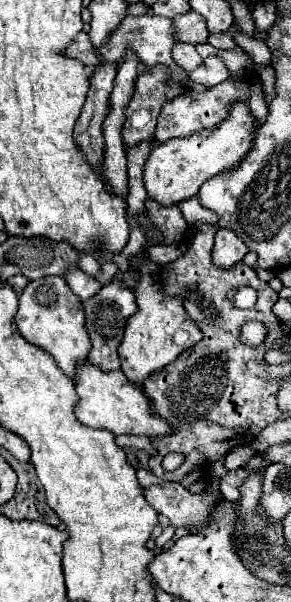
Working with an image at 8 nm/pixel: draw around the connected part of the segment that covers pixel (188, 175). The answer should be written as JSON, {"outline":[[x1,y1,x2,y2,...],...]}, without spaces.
{"outline":[[236,102,230,110,230,116,218,126,188,138,174,138,166,140,152,148,146,164,144,164,144,188,152,200,162,206,176,206,178,202,192,198,198,194,200,186,216,176,218,172,234,168,248,150,252,148,252,130,254,130,254,116,248,110,246,102]]}

